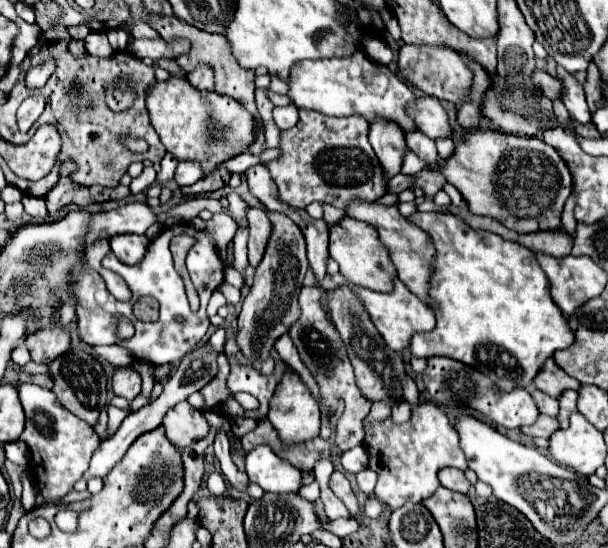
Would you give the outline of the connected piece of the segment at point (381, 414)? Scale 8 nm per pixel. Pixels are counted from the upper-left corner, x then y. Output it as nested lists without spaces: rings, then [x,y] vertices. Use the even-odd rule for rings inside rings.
[[[373,403],[373,407],[371,407],[371,413],[367,415],[367,419],[365,419],[365,423],[363,423],[364,426],[369,427],[371,425],[371,421],[385,421],[387,417],[391,415],[391,407],[389,405],[383,405],[383,403]]]

